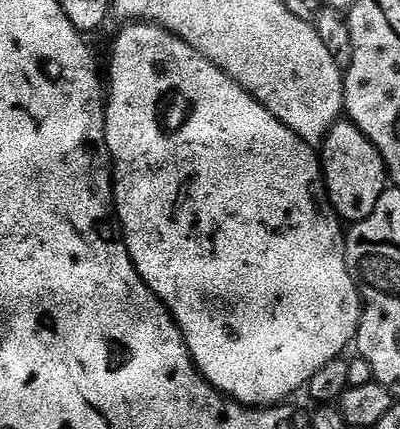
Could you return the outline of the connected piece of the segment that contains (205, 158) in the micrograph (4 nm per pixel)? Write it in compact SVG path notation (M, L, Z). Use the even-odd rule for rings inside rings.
M127 23L122 26L124 29L115 37L115 42L111 45L111 90L105 93L105 124L102 126L101 133L107 136L107 149L111 152L111 161L115 164L115 177L113 173L113 209L117 214L117 225L121 230L121 240L126 245L131 261L135 265L135 270L139 272L139 278L147 284L156 299L163 304L163 308L171 315L175 326L179 328L179 332L183 335L183 342L187 345L187 350L191 353L191 360L195 366L199 368L203 376L206 377L214 389L226 395L228 398L234 399L240 405L248 407L275 407L286 397L294 395L298 389L302 390L313 379L313 375L317 371L321 371L321 367L325 367L325 363L340 360L344 356L343 352L354 342L356 333L359 332L359 315L360 299L359 291L355 287L355 280L349 275L347 270L347 260L343 251L343 242L345 240L345 229L341 224L340 218L334 209L319 206L319 201L315 198L315 180L318 182L321 177L321 161L311 149L307 149L308 142L300 137L295 130L284 125L282 121L278 121L275 116L266 109L262 103L256 100L251 94L246 93L243 88L235 81L232 81L223 70L218 69L216 65L211 64L211 60L199 54L192 45L176 37L175 34L164 32L160 26L154 23Z

